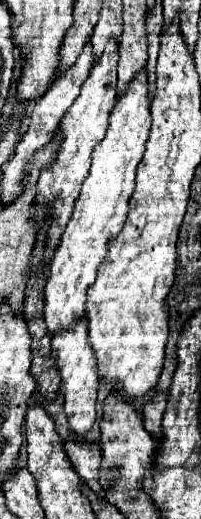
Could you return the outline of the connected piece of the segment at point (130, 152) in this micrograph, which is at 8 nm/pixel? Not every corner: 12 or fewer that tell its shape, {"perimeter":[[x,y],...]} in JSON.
{"perimeter":[[140,70],[110,112],[50,262],[50,334],[80,322],[150,134]]}

